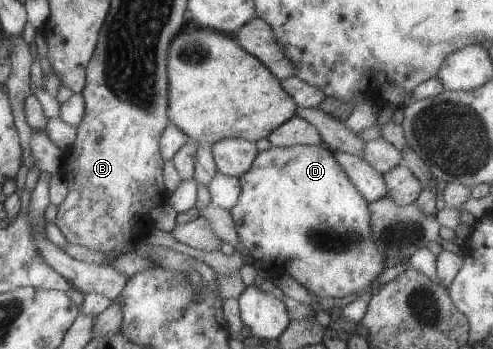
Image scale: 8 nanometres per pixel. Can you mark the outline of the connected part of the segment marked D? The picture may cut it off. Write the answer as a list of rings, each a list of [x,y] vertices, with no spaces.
[[[322,144],[296,145],[292,147],[271,146],[266,151],[258,152],[250,169],[244,172],[237,180],[240,184],[240,195],[229,211],[232,222],[234,222],[236,236],[240,240],[240,244],[242,244],[242,248],[244,248],[244,253],[248,254],[253,261],[258,261],[271,278],[279,274],[288,275],[304,287],[308,293],[327,299],[343,298],[349,295],[356,295],[358,299],[368,299],[373,293],[380,290],[380,287],[378,289],[376,287],[377,278],[384,270],[383,263],[387,257],[384,252],[378,250],[378,246],[376,246],[378,242],[375,242],[374,234],[370,232],[370,212],[368,212],[367,204],[378,200],[378,198],[386,197],[386,184],[382,175],[373,170],[362,158],[346,152],[331,152]]]

